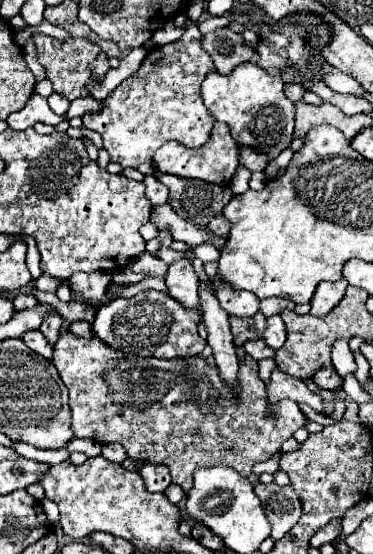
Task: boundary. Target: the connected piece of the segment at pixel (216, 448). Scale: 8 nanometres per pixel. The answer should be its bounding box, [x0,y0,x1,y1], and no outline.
[51,331,307,493]

